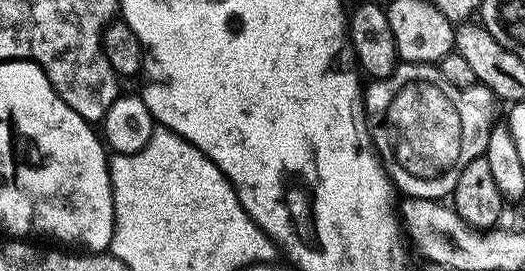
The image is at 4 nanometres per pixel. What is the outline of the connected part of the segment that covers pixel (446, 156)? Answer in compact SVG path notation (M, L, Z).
M405 62L399 63L390 76L384 77L383 80L371 79L369 83L364 88L364 99L370 141L374 143L374 151L386 168L395 189L416 199L441 201L449 197L464 166L468 166L468 162L472 162L486 151L490 132L496 123L496 98L492 90L479 83L467 88L457 88L442 80L435 65Z

